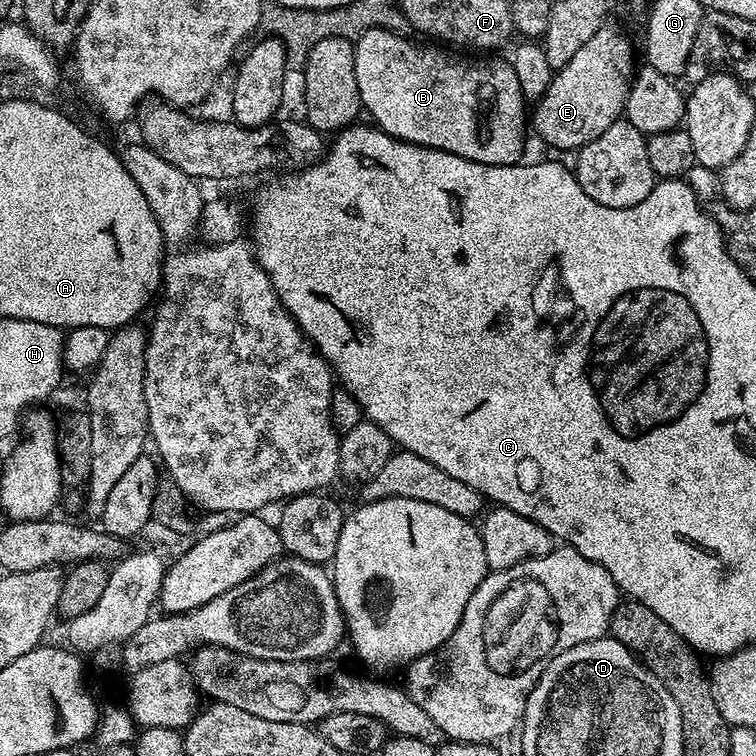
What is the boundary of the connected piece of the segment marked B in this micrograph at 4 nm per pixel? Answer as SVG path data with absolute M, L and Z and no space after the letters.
M372 28L354 40L354 78L358 78L358 94L363 111L372 115L371 123L399 140L458 154L474 162L517 163L524 152L526 101L511 63L507 59L492 60L496 58L453 54L440 46L427 48L426 45L415 44L407 38L407 35L390 29Z

